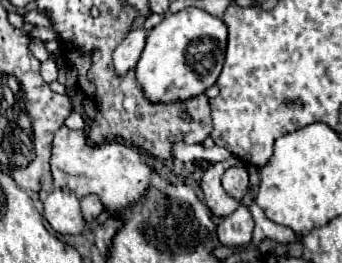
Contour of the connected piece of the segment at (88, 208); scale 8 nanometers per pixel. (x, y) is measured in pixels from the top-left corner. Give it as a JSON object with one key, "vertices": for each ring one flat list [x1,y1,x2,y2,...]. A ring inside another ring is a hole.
{"vertices":[[89,194,89,196,81,198,81,212,83,212,83,218,89,222,103,212,103,204,95,194]]}

